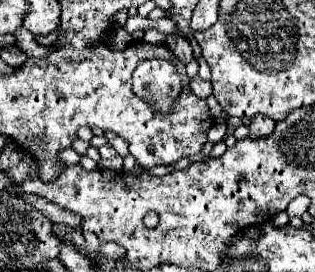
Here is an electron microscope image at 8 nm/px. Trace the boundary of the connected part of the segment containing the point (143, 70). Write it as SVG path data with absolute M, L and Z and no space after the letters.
M149 59L137 65L133 73L133 91L155 105L155 109L167 111L181 93L181 79L173 63Z

